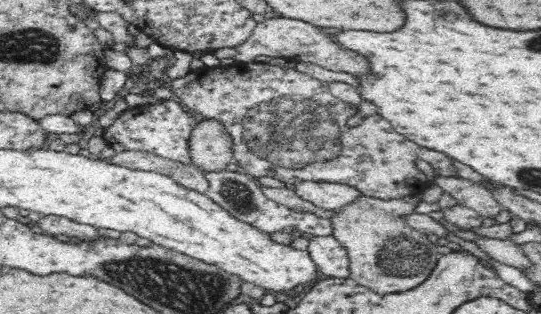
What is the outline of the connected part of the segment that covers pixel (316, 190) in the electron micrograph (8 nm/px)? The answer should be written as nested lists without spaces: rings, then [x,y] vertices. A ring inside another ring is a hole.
[[[297,180],[295,194],[299,198],[323,210],[335,211],[337,208],[349,203],[360,193],[347,184],[329,183],[325,181]]]

